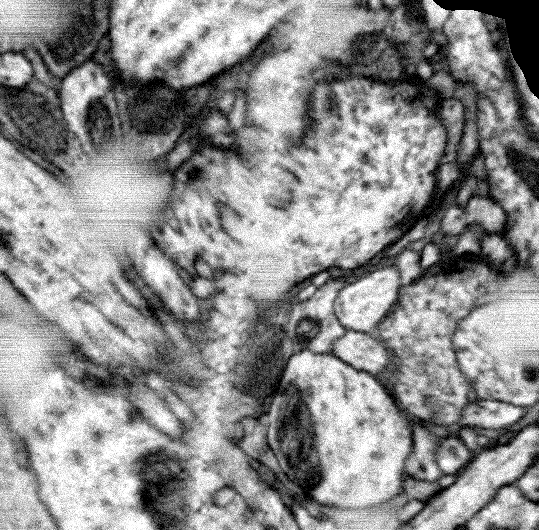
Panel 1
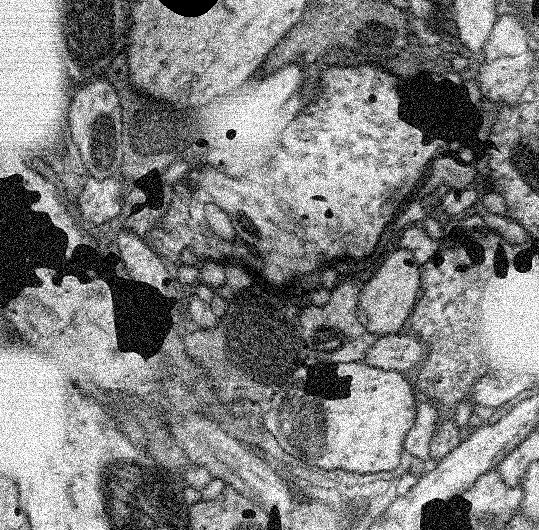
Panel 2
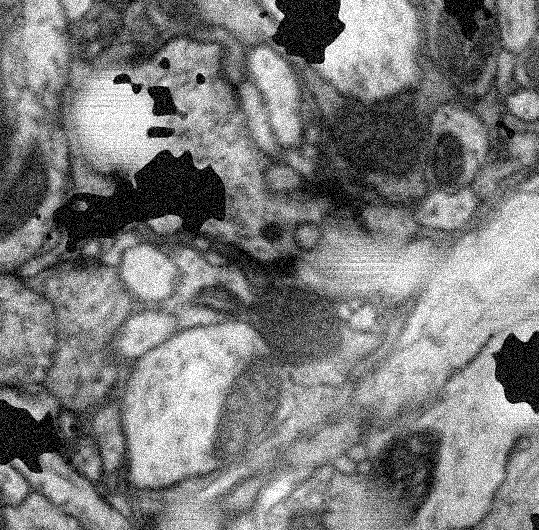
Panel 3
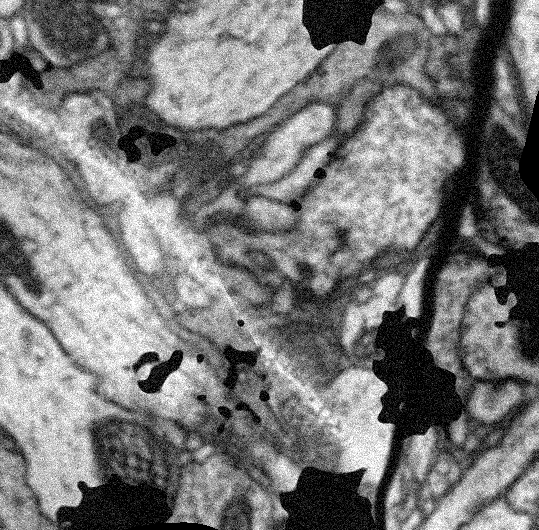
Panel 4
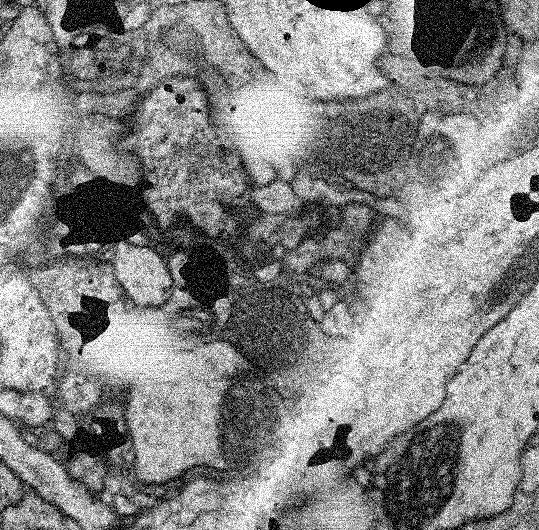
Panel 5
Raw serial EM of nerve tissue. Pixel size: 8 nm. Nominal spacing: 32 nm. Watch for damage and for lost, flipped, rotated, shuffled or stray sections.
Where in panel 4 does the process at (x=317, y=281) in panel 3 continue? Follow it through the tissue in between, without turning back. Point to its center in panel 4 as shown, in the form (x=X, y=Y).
(x=283, y=302)

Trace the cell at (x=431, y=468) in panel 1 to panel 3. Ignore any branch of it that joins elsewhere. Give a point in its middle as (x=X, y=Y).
(x=111, y=442)

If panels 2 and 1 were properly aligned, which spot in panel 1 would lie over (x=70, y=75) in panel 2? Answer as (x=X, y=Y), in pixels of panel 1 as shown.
(x=51, y=68)

